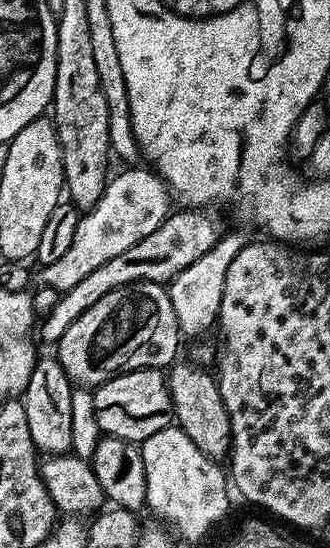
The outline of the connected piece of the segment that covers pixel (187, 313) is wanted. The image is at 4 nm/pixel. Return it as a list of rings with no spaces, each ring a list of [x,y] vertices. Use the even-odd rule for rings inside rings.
[[[224,234],[205,257],[193,261],[189,269],[185,269],[171,280],[169,287],[173,292],[175,312],[179,318],[179,330],[184,336],[203,335],[210,327],[216,326],[219,310],[221,309],[221,297],[225,285],[225,273],[229,273],[229,265],[233,257],[241,253],[241,249],[249,241],[248,236]]]

